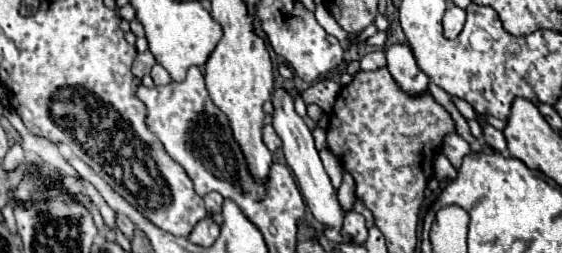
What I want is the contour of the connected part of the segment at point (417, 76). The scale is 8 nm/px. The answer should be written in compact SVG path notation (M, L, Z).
M393 44L387 48L387 68L395 82L411 96L427 92L429 78L419 70L409 44Z

